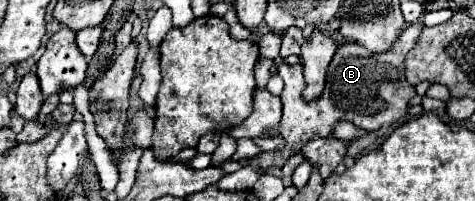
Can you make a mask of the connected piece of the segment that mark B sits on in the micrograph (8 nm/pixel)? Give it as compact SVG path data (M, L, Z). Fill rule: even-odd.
M419 20L415 24L409 24L401 38L397 40L397 46L393 46L389 52L383 54L371 54L365 52L359 44L343 44L339 46L337 54L331 60L329 72L327 72L327 84L325 92L321 94L321 100L315 100L313 104L303 104L301 92L303 92L303 68L301 64L281 64L279 76L285 82L285 88L281 92L283 100L283 116L281 116L281 136L287 140L281 152L271 154L259 154L253 158L241 160L243 164L259 166L261 170L267 170L269 166L283 166L289 156L301 150L301 146L313 138L325 138L333 132L333 124L337 120L349 120L357 128L363 130L377 130L383 126L389 126L397 120L401 120L407 114L407 104L415 96L415 86L411 86L405 78L405 58L409 50L417 44L425 24Z

